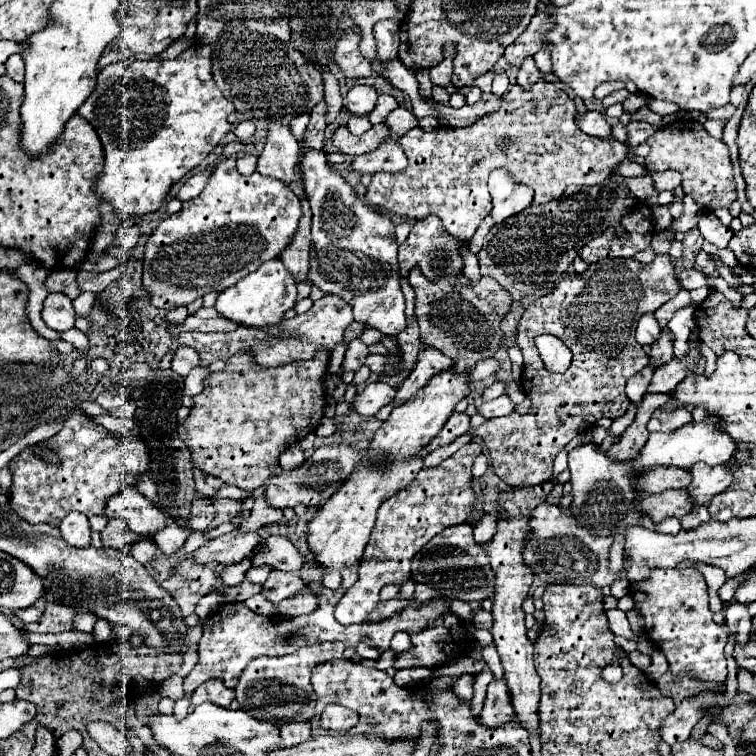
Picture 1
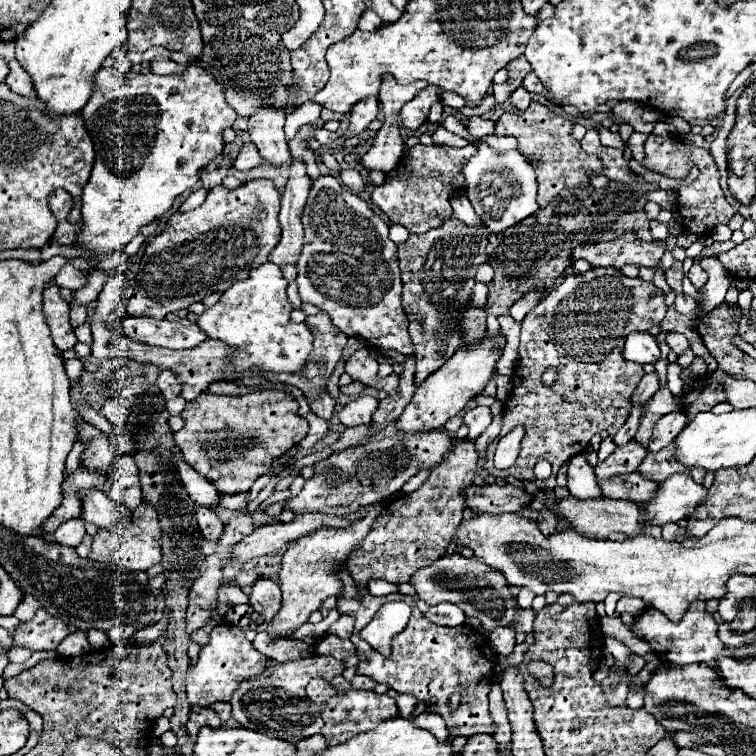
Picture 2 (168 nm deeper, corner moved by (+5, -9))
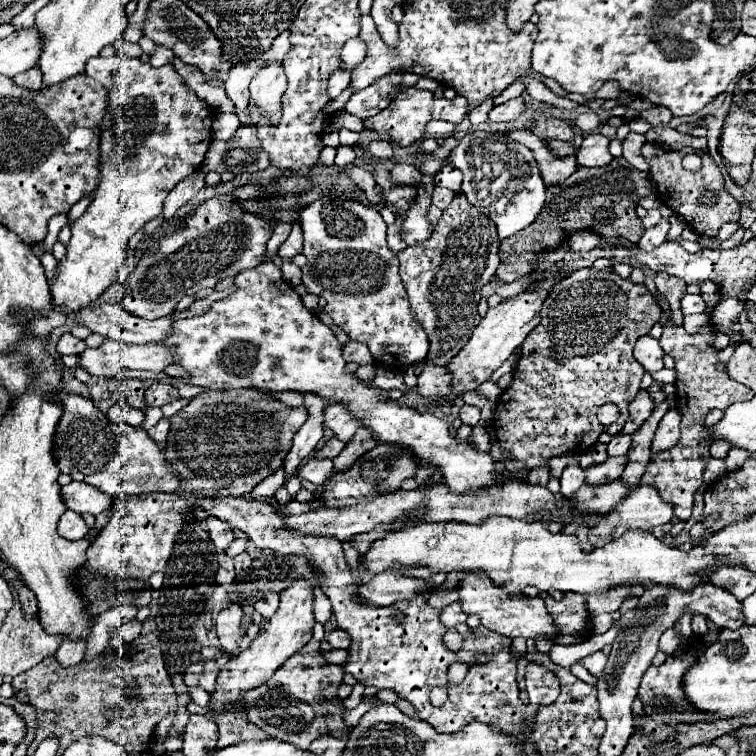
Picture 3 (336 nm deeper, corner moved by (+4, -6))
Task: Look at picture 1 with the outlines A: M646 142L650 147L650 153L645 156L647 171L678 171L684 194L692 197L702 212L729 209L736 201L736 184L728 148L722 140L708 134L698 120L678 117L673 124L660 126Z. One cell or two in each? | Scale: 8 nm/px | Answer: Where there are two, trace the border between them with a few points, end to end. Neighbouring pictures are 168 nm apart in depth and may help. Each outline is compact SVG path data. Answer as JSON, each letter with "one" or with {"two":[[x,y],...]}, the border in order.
{"A":"one"}

